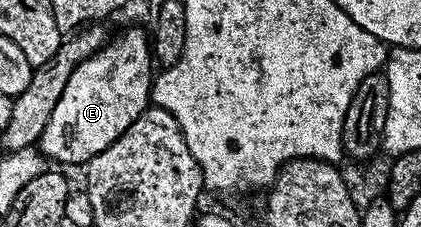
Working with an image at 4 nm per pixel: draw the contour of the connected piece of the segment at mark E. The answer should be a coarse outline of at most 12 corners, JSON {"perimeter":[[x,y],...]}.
{"perimeter":[[151,38],[72,71],[41,152],[88,163],[152,101]]}

